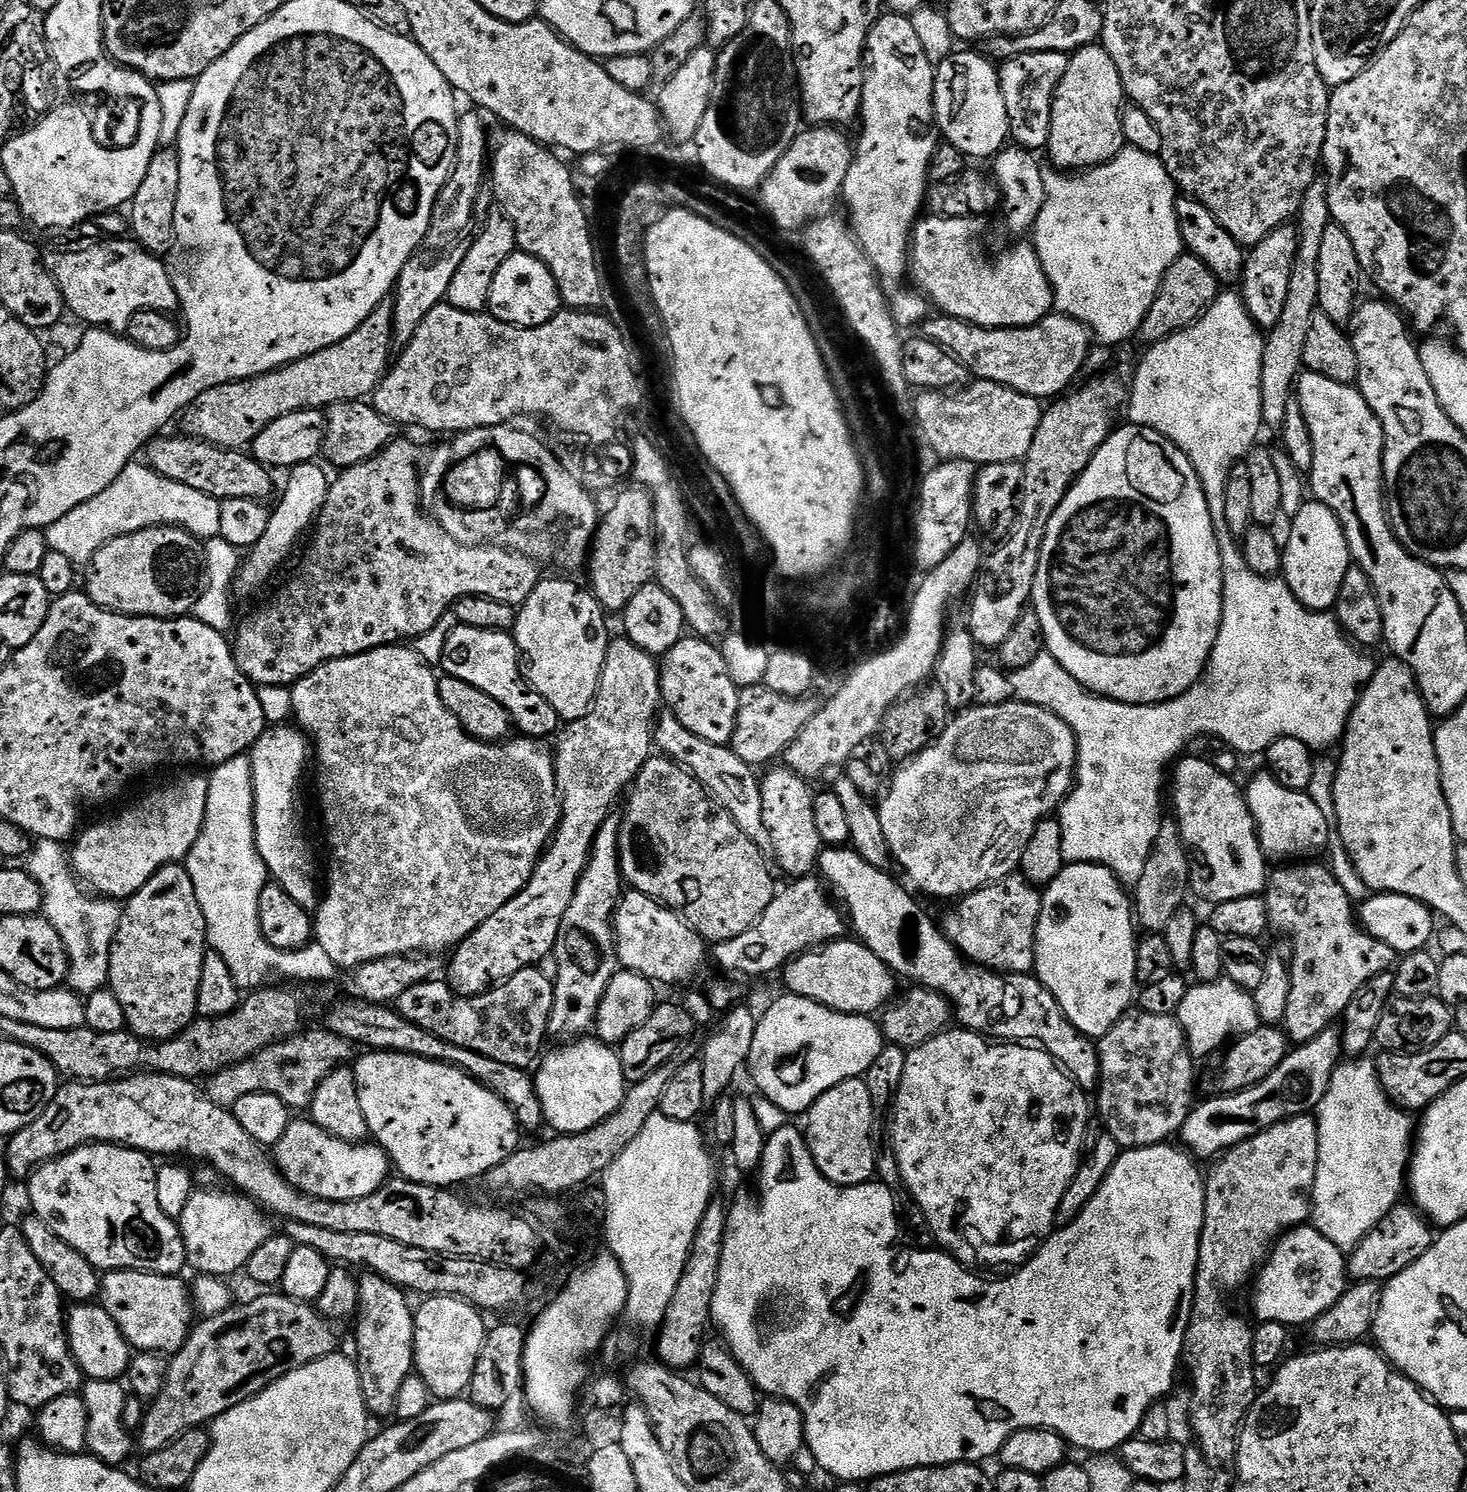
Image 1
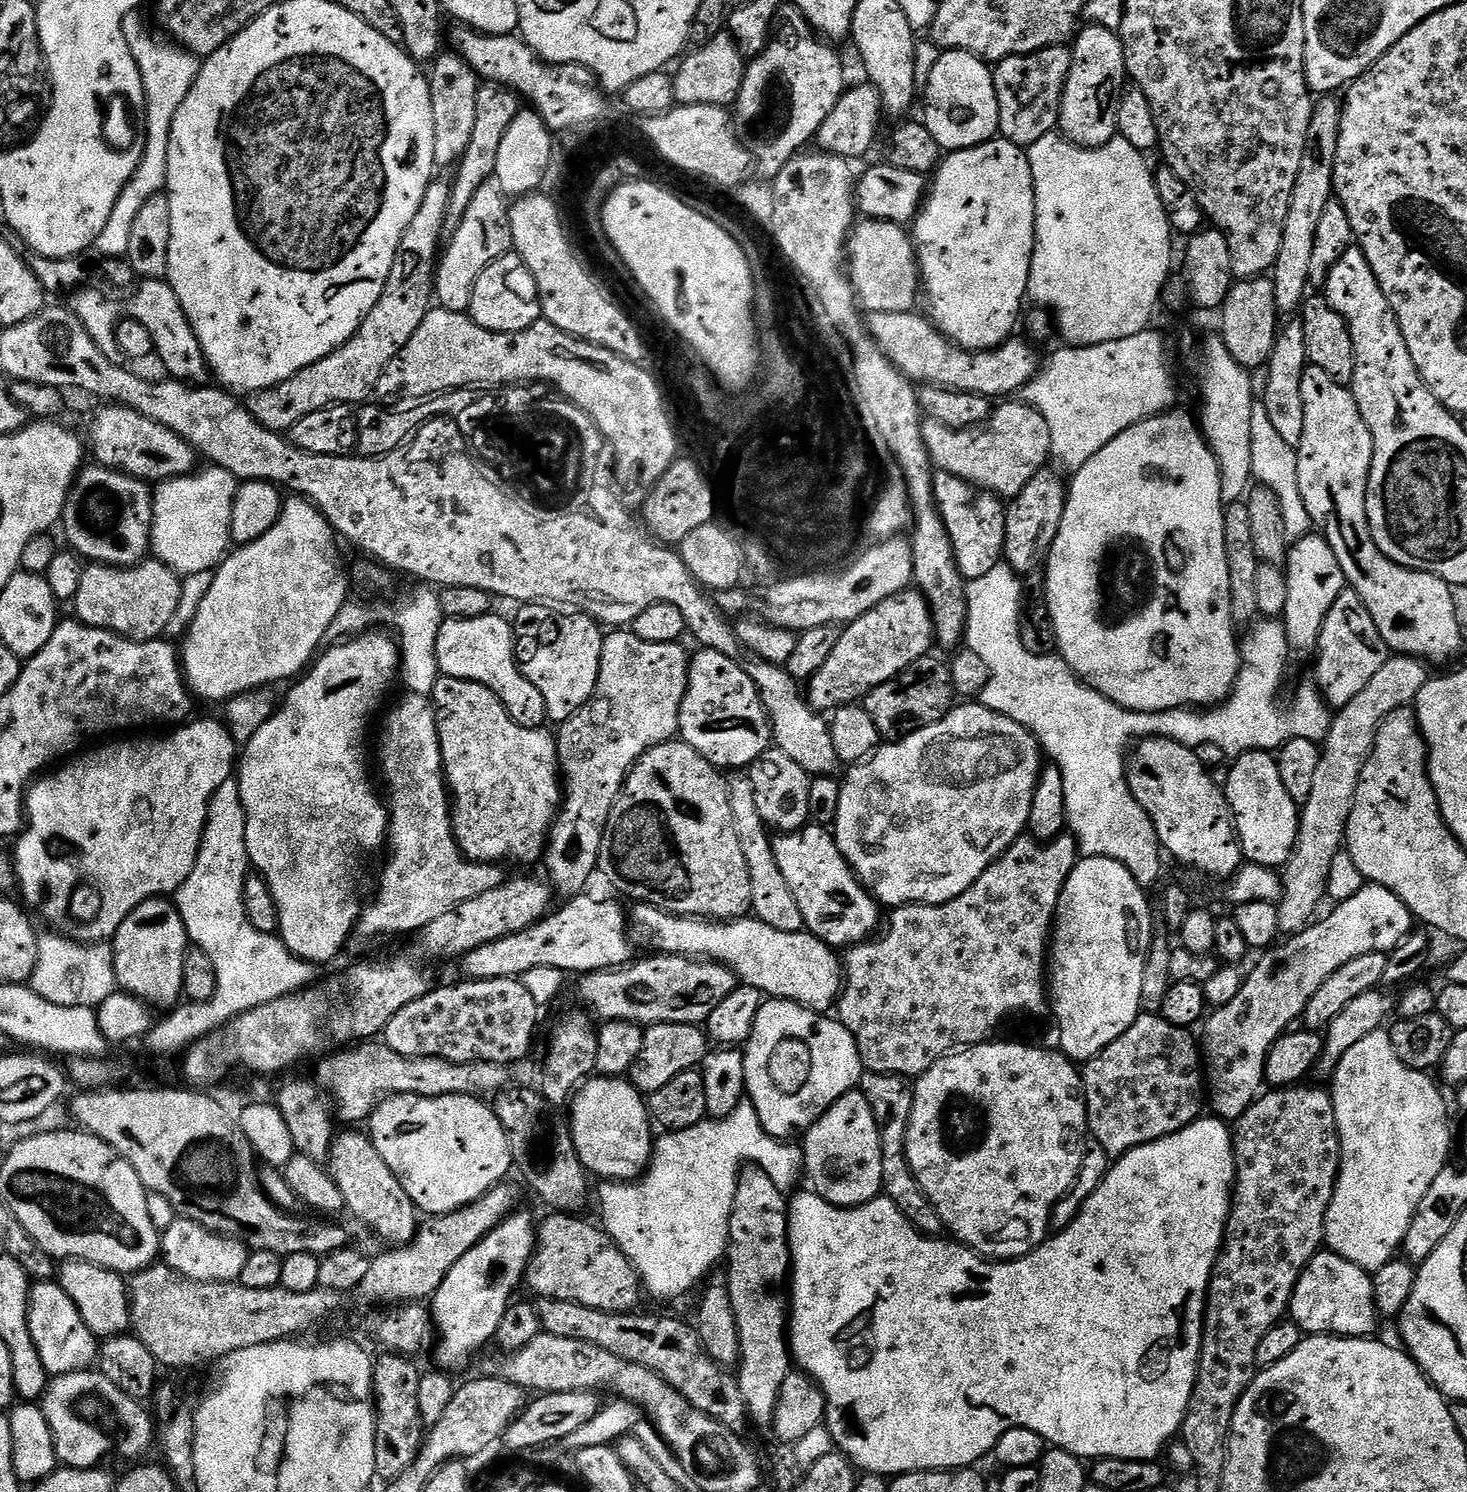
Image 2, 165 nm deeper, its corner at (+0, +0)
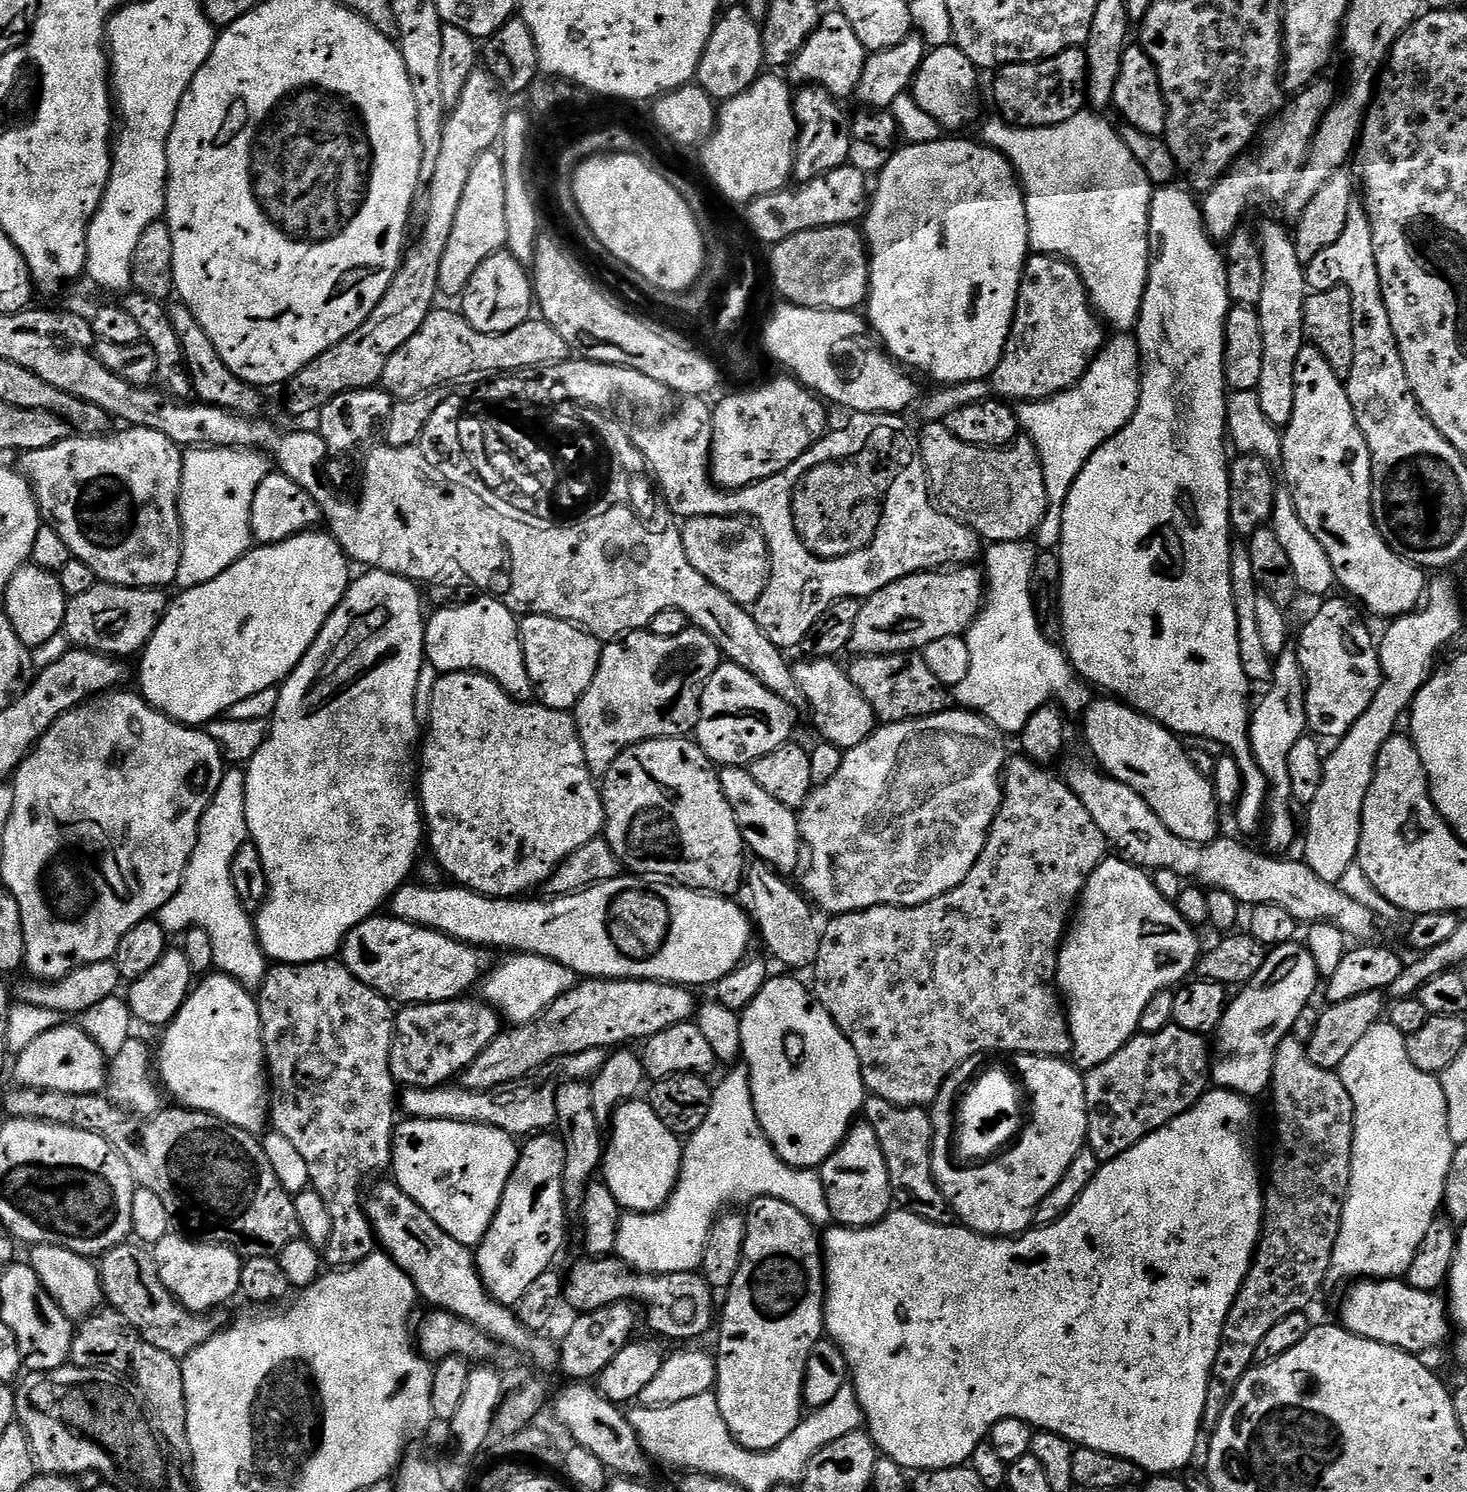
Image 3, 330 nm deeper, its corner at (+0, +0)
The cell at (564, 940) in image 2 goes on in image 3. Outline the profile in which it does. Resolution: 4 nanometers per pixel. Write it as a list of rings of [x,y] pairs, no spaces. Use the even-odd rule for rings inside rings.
[[[377,914],[354,926],[344,937],[342,949],[342,963],[354,978],[400,1006],[461,999],[489,971],[488,956],[475,944],[464,944],[433,928],[397,920],[391,914]]]

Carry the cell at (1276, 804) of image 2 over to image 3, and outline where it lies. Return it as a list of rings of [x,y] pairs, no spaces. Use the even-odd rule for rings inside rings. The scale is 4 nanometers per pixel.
[[[1157,187],[1152,193],[1150,202],[1148,234],[1149,237],[1155,239],[1157,236],[1160,241],[1157,244],[1155,241],[1154,244],[1154,255],[1148,265],[1148,281],[1140,307],[1140,321],[1136,323],[1134,329],[1136,345],[1140,347],[1140,401],[1128,425],[1122,430],[1118,430],[1118,434],[1114,434],[1088,459],[1086,466],[1078,474],[1076,481],[1072,483],[1072,489],[1068,492],[1064,503],[1064,513],[1058,525],[1058,531],[1060,531],[1060,548],[1058,547],[1060,620],[1064,623],[1062,648],[1073,669],[1089,685],[1097,684],[1098,687],[1105,688],[1108,691],[1105,693],[1119,698],[1129,708],[1136,709],[1143,716],[1149,716],[1164,728],[1169,728],[1181,737],[1201,736],[1201,741],[1213,740],[1221,744],[1225,750],[1230,750],[1230,755],[1237,763],[1241,774],[1241,792],[1234,808],[1236,820],[1244,833],[1252,834],[1261,829],[1264,820],[1268,779],[1262,773],[1249,740],[1250,700],[1248,704],[1248,688],[1250,688],[1250,681],[1246,678],[1246,670],[1242,670],[1242,657],[1238,655],[1238,618],[1230,582],[1230,554],[1234,536],[1228,523],[1230,456],[1224,453],[1224,442],[1226,444],[1226,433],[1228,432],[1228,397],[1224,382],[1224,327],[1230,307],[1228,287],[1226,286],[1228,266],[1225,253],[1221,251],[1216,241],[1208,237],[1208,232],[1204,229],[1204,219],[1200,213],[1197,197],[1187,187],[1184,187],[1185,189],[1176,187]]]

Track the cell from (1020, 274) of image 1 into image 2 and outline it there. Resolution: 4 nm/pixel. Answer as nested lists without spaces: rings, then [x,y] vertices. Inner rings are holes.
[[[861,219],[848,238],[846,268],[859,303],[865,309],[868,307],[869,313],[910,312],[917,307],[916,296],[918,300],[922,292],[922,277],[916,245],[907,227],[885,220]]]

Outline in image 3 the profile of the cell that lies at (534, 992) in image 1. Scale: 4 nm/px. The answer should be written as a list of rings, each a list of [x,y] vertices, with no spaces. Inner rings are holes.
[[[472,998],[410,1004],[395,1013],[390,1074],[397,1085],[404,1088],[441,1087],[451,1081],[448,1080],[451,1076],[463,1074],[470,1062],[474,1062],[474,1058],[500,1035],[501,1017],[487,1003],[468,999]]]

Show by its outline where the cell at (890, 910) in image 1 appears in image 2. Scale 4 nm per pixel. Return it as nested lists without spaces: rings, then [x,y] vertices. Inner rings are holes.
[[[809,822],[796,832],[777,835],[773,839],[772,849],[774,858],[786,878],[786,886],[790,886],[790,894],[794,894],[794,902],[798,902],[798,910],[802,910],[805,929],[812,935],[826,942],[831,948],[844,950],[853,944],[869,939],[881,927],[881,905],[876,897],[860,883],[836,845],[835,835],[825,825]]]

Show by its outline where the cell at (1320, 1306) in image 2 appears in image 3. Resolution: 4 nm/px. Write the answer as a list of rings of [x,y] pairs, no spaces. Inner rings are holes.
[[[1360,1278],[1349,1288],[1352,1289],[1345,1294],[1344,1301],[1340,1304],[1338,1320],[1356,1336],[1382,1342],[1386,1346],[1394,1346],[1403,1352],[1425,1354],[1424,1352],[1438,1347],[1447,1338],[1448,1328],[1450,1332],[1450,1313],[1445,1301],[1437,1293],[1414,1290],[1414,1286],[1410,1286],[1400,1278]]]

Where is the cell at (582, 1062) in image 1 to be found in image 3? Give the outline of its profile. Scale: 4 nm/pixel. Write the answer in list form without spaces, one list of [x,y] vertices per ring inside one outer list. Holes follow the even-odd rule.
[[[637,1098],[628,1100],[617,1106],[610,1121],[612,1136],[607,1137],[604,1149],[604,1163],[602,1165],[602,1183],[608,1187],[610,1194],[620,1203],[621,1209],[628,1212],[656,1212],[670,1198],[680,1173],[680,1158],[682,1155],[681,1137],[674,1135],[662,1118],[654,1114],[647,1099]]]

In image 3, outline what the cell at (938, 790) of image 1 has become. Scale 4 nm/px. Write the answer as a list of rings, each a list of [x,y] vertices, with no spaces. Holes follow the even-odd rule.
[[[945,710],[936,716],[927,716],[921,720],[907,720],[897,724],[885,724],[877,727],[866,742],[847,749],[844,761],[838,774],[830,778],[830,782],[813,787],[812,793],[806,798],[804,807],[799,809],[800,835],[806,845],[807,857],[804,872],[803,891],[810,897],[811,903],[821,913],[839,914],[841,912],[860,912],[864,908],[873,908],[879,904],[898,904],[901,908],[913,908],[916,904],[930,902],[958,886],[974,870],[974,862],[982,854],[986,846],[988,832],[992,828],[994,818],[1004,801],[1004,785],[1002,777],[1010,759],[1010,751],[1004,745],[1005,733],[999,732],[985,716],[967,710]]]

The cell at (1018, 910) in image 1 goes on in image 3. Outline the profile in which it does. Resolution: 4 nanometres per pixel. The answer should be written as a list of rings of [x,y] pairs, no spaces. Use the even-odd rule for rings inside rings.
[[[1016,754],[1009,759],[1002,777],[1004,785],[1004,801],[1000,803],[998,814],[994,818],[992,828],[988,832],[986,838],[986,846],[982,850],[982,854],[978,858],[978,862],[974,862],[974,870],[970,870],[970,874],[966,874],[966,878],[958,886],[954,886],[954,890],[950,890],[946,894],[942,894],[938,898],[934,898],[930,902],[922,902],[914,905],[913,908],[901,908],[898,904],[879,904],[873,908],[864,908],[860,912],[841,912],[833,915],[832,920],[827,925],[823,925],[820,933],[820,945],[818,946],[818,958],[814,967],[811,969],[810,988],[814,993],[816,1001],[823,1006],[830,1014],[830,1018],[834,1018],[834,1022],[842,1030],[842,1034],[854,1046],[854,1050],[858,1054],[858,1062],[860,1063],[860,1073],[862,1074],[862,1082],[865,1089],[871,1095],[878,1098],[886,1098],[886,1102],[894,1102],[898,1106],[910,1106],[911,1108],[928,1108],[936,1103],[938,1094],[943,1089],[944,1083],[948,1080],[950,1074],[960,1072],[963,1064],[967,1062],[971,1056],[980,1056],[983,1052],[1012,1052],[1011,1054],[1019,1054],[1022,1056],[1058,1056],[1067,1057],[1072,1051],[1072,1035],[1068,1029],[1068,1017],[1066,1009],[1062,1003],[1062,997],[1056,987],[1056,963],[1060,957],[1060,945],[1066,936],[1066,929],[1070,924],[1070,917],[1073,915],[1074,909],[1077,907],[1079,898],[1084,892],[1086,882],[1090,878],[1090,874],[1094,874],[1094,870],[1109,855],[1108,840],[1102,834],[1102,830],[1098,830],[1098,825],[1094,822],[1094,818],[1090,818],[1090,814],[1086,810],[1086,806],[1082,806],[1082,802],[1078,802],[1078,798],[1068,789],[1067,784],[1059,775],[1051,776],[1047,767],[1036,764],[1029,760],[1023,754]]]

